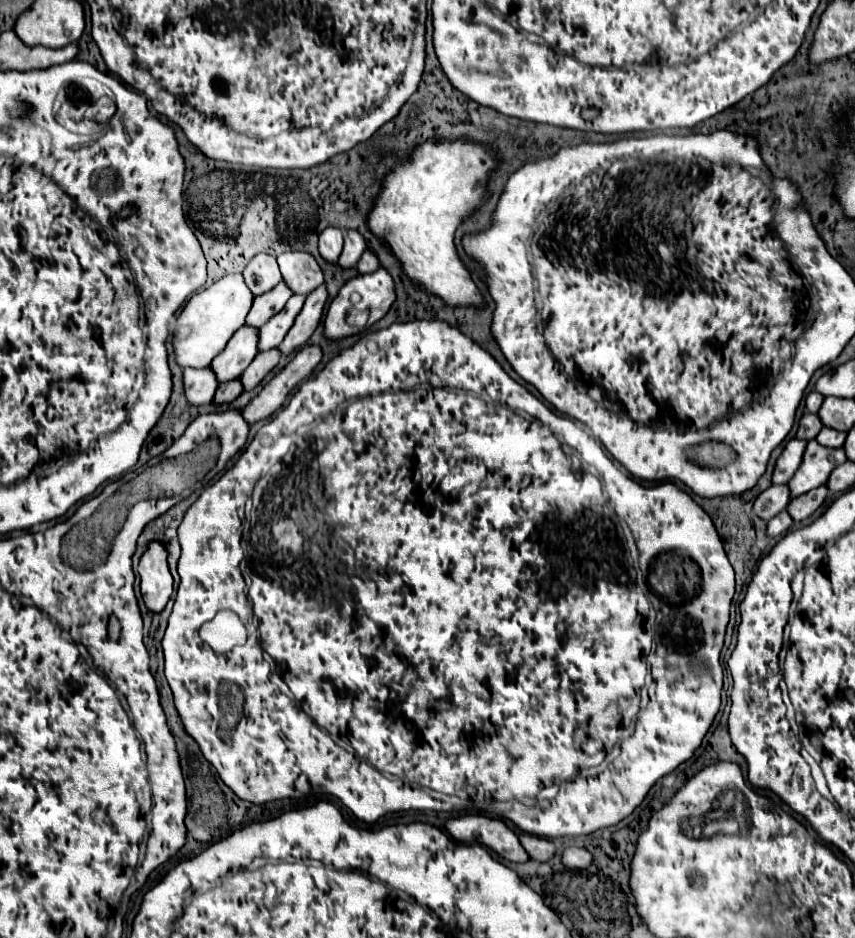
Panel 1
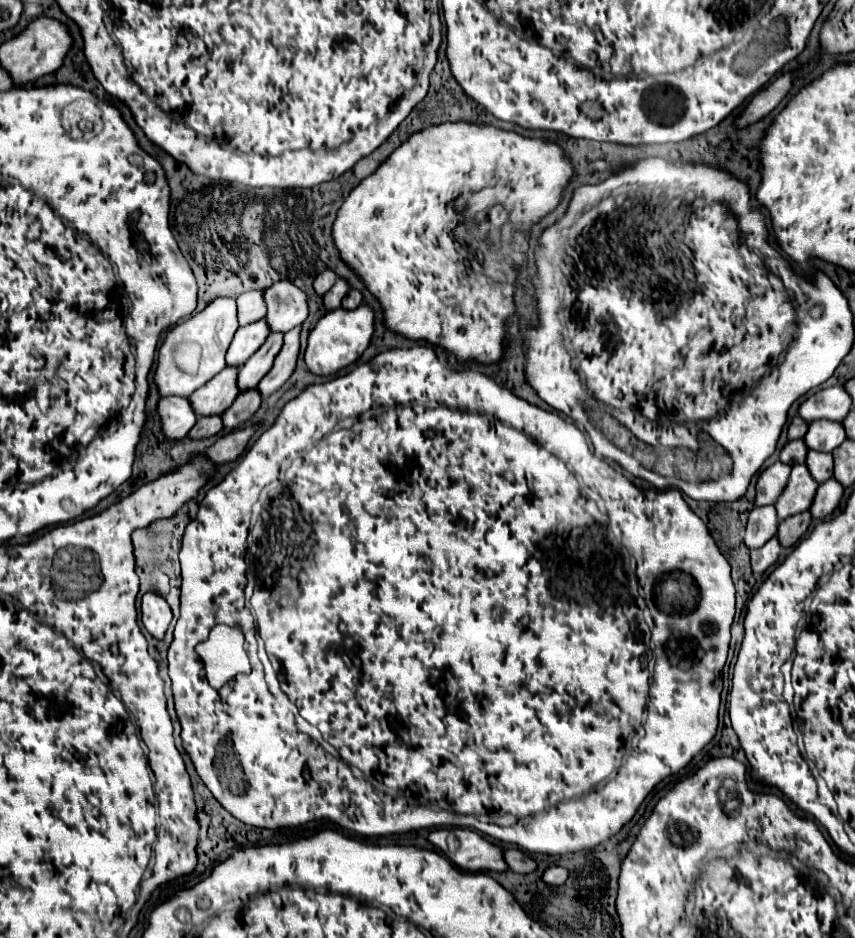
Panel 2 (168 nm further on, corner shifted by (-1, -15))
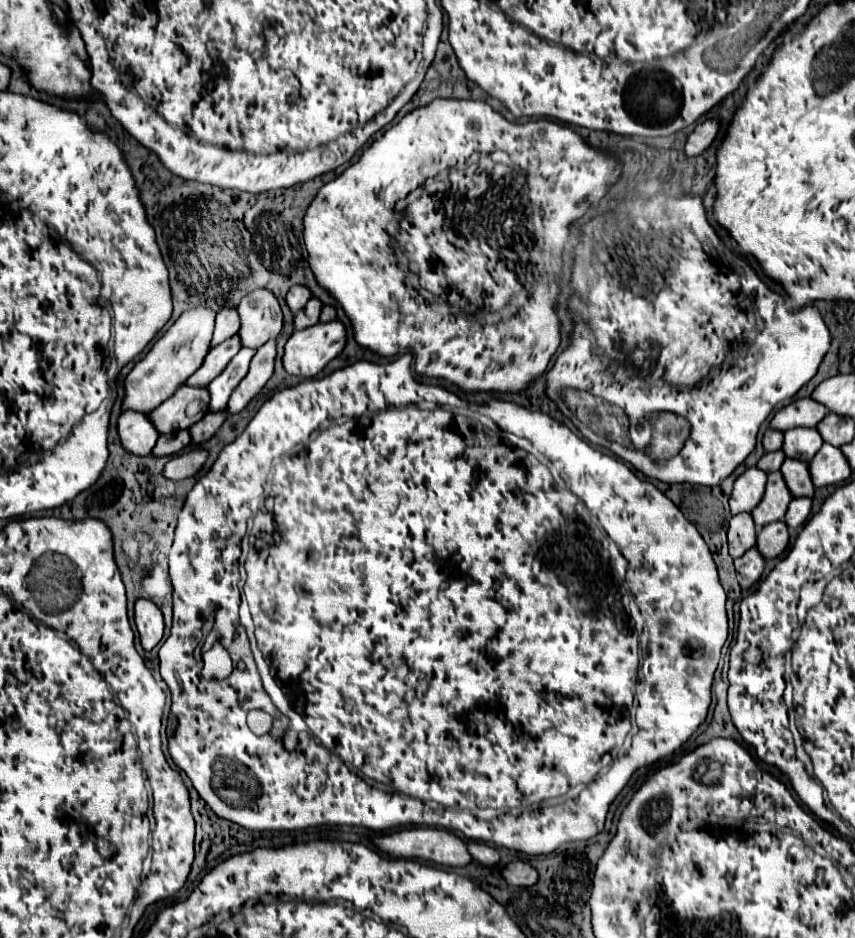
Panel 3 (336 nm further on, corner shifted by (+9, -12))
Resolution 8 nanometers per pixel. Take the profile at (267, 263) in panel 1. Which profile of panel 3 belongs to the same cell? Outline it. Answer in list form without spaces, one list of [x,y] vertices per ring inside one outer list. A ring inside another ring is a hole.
[[[222,307],[216,315],[216,325],[214,325],[214,337],[210,341],[210,347],[216,347],[218,343],[224,343],[228,337],[236,335],[240,327],[238,321],[238,311],[230,307]]]

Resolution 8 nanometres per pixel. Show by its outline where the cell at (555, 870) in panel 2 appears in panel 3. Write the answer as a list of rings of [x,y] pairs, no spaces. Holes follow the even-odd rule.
[[[512,861],[508,865],[504,865],[500,869],[500,875],[504,877],[504,881],[508,885],[516,885],[516,887],[524,887],[524,885],[532,885],[538,881],[538,873],[532,865],[524,863],[524,861]]]

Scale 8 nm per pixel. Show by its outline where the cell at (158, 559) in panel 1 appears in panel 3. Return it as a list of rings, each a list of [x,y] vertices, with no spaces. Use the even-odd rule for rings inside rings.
[[[138,599],[134,609],[136,609],[134,621],[140,633],[140,645],[144,651],[152,651],[160,643],[164,631],[162,611],[148,599]]]

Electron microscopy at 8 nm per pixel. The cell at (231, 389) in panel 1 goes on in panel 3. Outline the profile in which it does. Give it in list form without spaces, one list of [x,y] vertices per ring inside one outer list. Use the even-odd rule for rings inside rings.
[[[176,431],[176,433],[168,433],[168,435],[160,435],[158,445],[154,445],[152,455],[164,457],[164,455],[174,455],[184,451],[190,445],[190,437],[188,431]]]

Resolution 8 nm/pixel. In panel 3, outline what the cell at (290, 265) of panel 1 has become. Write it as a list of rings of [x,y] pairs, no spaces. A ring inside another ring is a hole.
[[[256,289],[248,293],[240,305],[240,341],[242,347],[258,349],[270,339],[276,339],[282,329],[282,311],[278,299],[268,289]]]

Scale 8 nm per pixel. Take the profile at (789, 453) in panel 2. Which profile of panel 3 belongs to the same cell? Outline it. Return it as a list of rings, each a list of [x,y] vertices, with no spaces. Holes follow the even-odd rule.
[[[774,451],[774,453],[766,453],[766,455],[756,463],[756,467],[762,469],[762,471],[766,471],[766,473],[772,473],[772,471],[778,471],[778,469],[780,469],[782,461],[784,461],[784,455],[782,455],[780,451]]]

